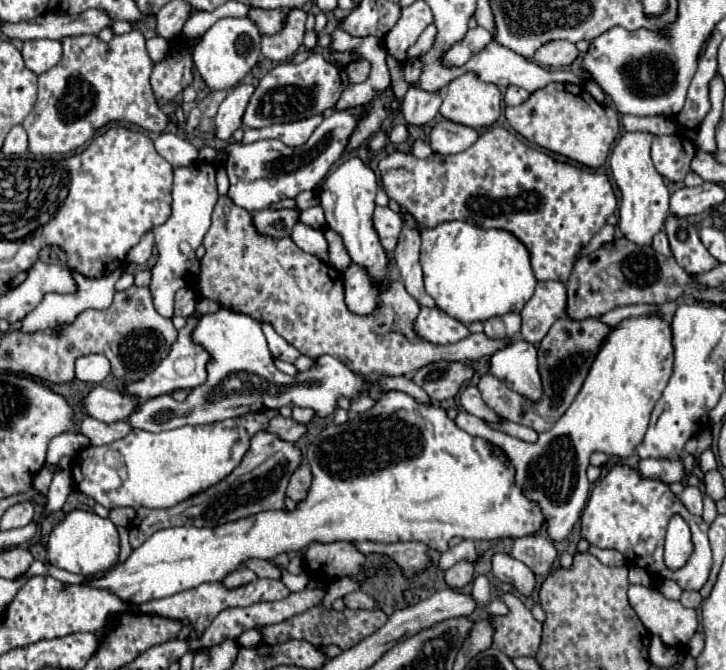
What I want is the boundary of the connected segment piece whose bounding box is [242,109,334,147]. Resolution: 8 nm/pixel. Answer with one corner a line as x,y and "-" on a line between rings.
326,109
326,113
312,115
312,117
300,119
300,121
268,125
262,129
246,129
242,143
252,143
252,141
260,141
260,139
280,139
282,143
286,143
290,147
298,147
298,145
304,145
304,141
308,141
308,137
320,125
320,121
332,113
334,113
334,109

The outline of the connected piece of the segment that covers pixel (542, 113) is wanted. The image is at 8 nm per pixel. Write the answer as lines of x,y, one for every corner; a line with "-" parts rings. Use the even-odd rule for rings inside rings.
550,83
534,91
524,103
506,107
504,115
510,127
526,137
530,143
536,143
544,149
550,149
594,169
604,165
610,153
610,145
620,133
618,113
612,107
596,103
590,93
572,83

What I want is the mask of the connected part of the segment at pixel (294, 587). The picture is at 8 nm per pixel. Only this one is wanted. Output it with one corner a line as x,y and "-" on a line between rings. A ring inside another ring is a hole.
282,569
282,583
284,583
290,591
304,591
308,579
310,579
310,577
308,577
306,573
292,575
292,573
288,573
286,569

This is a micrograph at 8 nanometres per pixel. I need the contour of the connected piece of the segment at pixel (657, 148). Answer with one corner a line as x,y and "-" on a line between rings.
662,135
652,139
652,161
656,171
668,181
682,181
690,173
690,161
696,155
696,147
680,135

